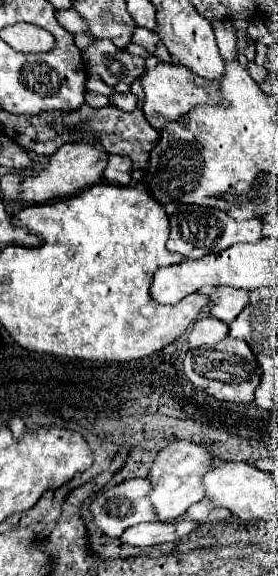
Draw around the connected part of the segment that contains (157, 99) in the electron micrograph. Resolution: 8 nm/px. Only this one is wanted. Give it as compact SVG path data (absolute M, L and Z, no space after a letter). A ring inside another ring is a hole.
M156 62L156 64L148 66L146 74L142 76L142 86L146 92L146 102L142 104L142 110L144 110L144 116L150 122L150 126L156 130L162 130L168 122L176 122L176 120L184 118L196 106L208 106L208 104L228 106L228 102L220 94L218 82L208 82L206 78L196 76L188 68L178 66L178 64Z

